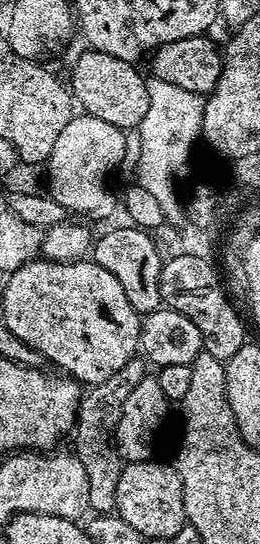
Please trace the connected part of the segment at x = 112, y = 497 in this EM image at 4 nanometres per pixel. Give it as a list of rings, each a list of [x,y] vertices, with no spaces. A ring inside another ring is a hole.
[[[135,357],[119,369],[119,373],[111,373],[107,381],[96,384],[93,391],[84,396],[79,408],[79,418],[75,424],[77,447],[75,453],[79,461],[83,461],[83,469],[87,469],[87,489],[89,490],[89,511],[93,513],[109,513],[117,506],[117,490],[119,477],[123,473],[125,463],[121,450],[117,448],[117,426],[123,417],[123,407],[127,397],[131,397],[135,385],[147,378],[147,363],[144,358]]]

